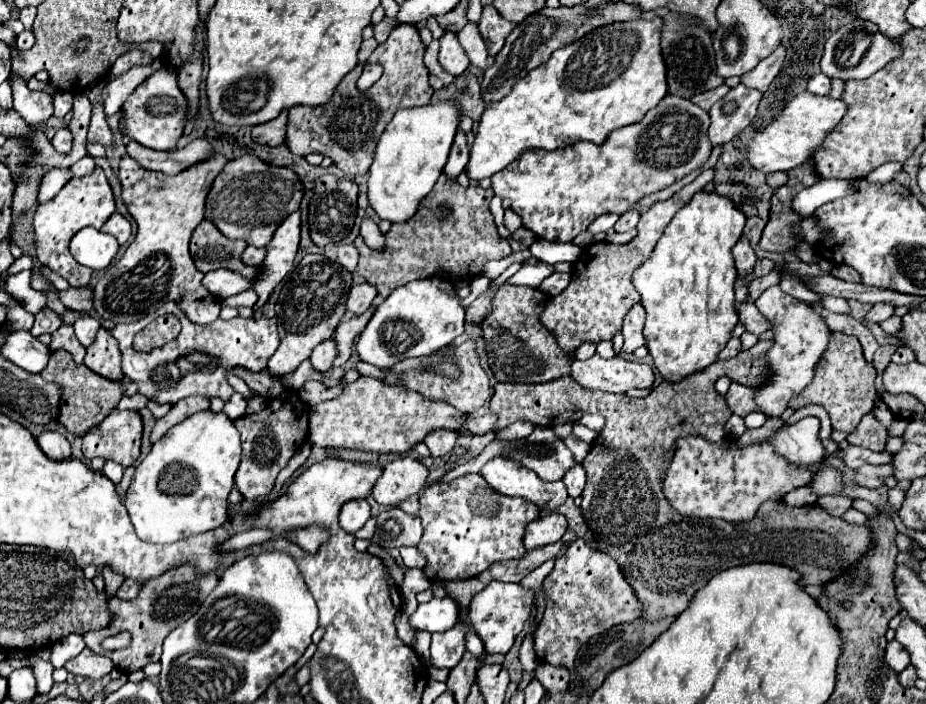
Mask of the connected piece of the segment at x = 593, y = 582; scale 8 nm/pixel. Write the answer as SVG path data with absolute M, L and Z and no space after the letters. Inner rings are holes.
M574 541L568 551L564 555L560 555L556 559L554 569L550 571L550 575L544 579L544 591L546 591L546 611L544 611L544 619L538 625L538 631L534 635L534 649L536 649L536 657L544 663L552 663L552 665L566 665L570 669L570 673L574 671L574 657L578 653L578 649L596 633L602 633L614 625L620 623L632 623L638 615L640 615L640 603L632 593L632 587L626 583L626 579L620 573L618 563L596 551L590 549L584 541Z

